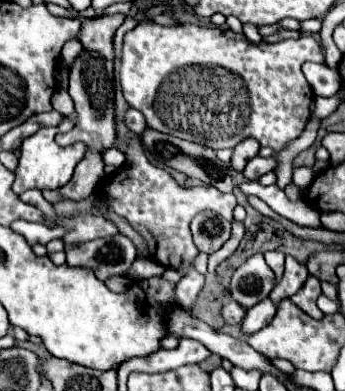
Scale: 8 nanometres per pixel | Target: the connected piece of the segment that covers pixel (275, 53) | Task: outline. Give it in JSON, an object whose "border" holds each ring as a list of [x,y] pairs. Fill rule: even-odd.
{"border":[[[141,20],[123,38],[121,88],[129,106],[143,112],[149,128],[157,132],[205,144],[213,150],[235,148],[241,140],[255,138],[261,146],[279,152],[285,144],[299,138],[311,118],[313,90],[301,72],[303,62],[325,64],[323,48],[313,36],[281,40],[277,44],[253,44],[245,36],[237,34],[237,38],[233,38],[221,28],[203,28],[195,24],[159,26],[151,20]]]}

